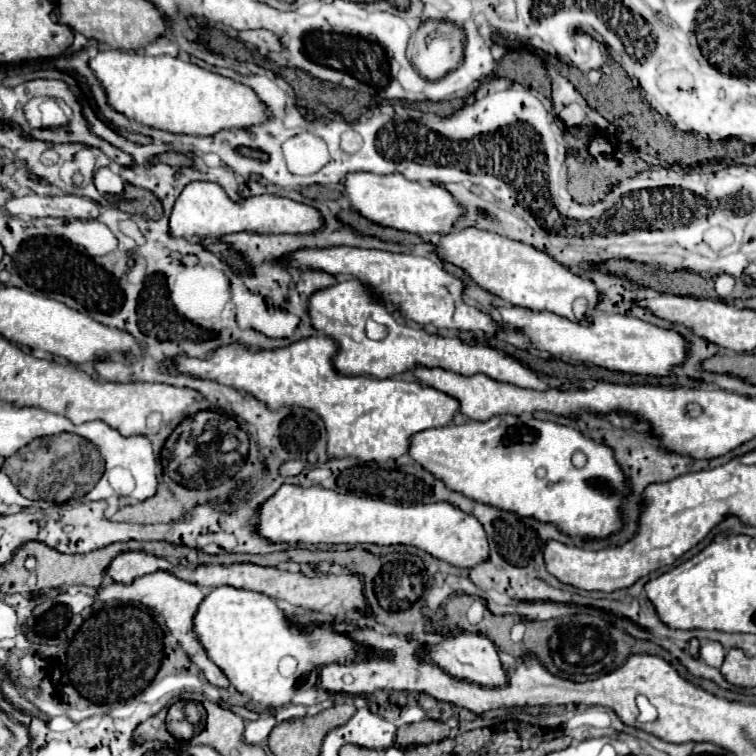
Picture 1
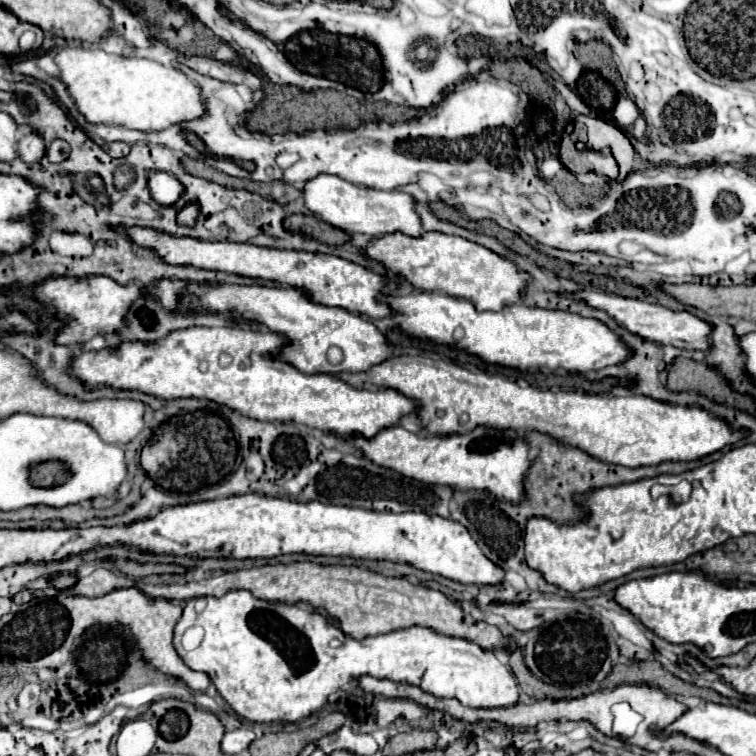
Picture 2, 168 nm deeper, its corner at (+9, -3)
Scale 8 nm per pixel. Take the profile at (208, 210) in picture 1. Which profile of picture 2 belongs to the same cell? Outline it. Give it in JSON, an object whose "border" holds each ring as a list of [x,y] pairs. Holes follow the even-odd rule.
{"border":[[[190,203],[190,205],[186,205],[180,213],[178,213],[178,223],[182,223],[182,225],[194,225],[196,223],[196,217],[198,217],[198,205],[196,203]]]}

